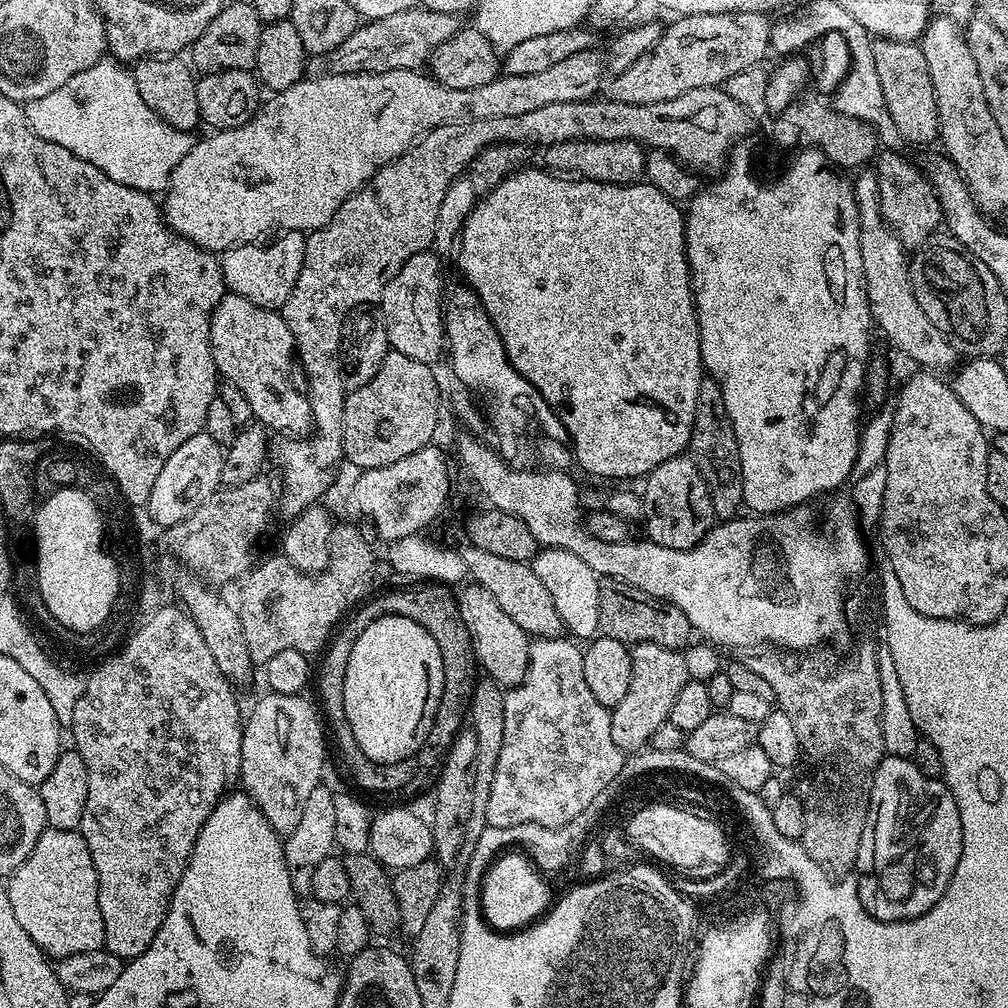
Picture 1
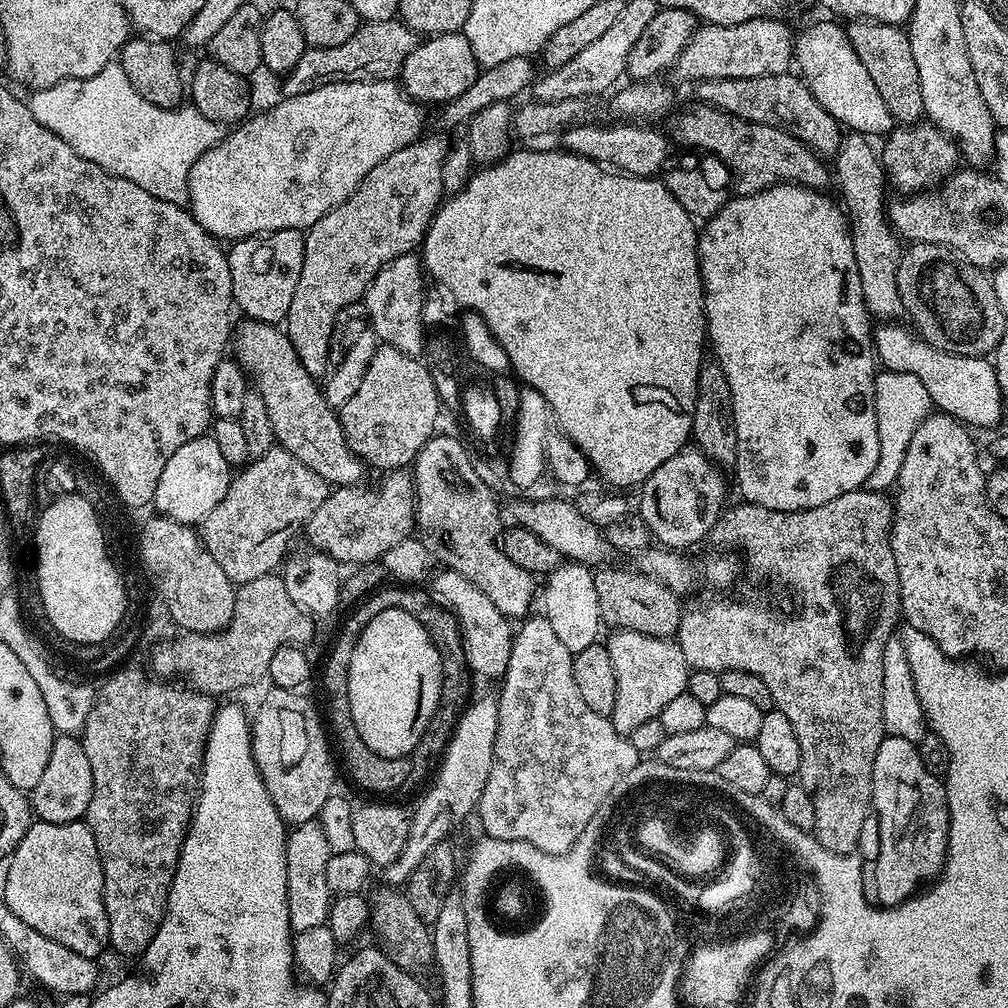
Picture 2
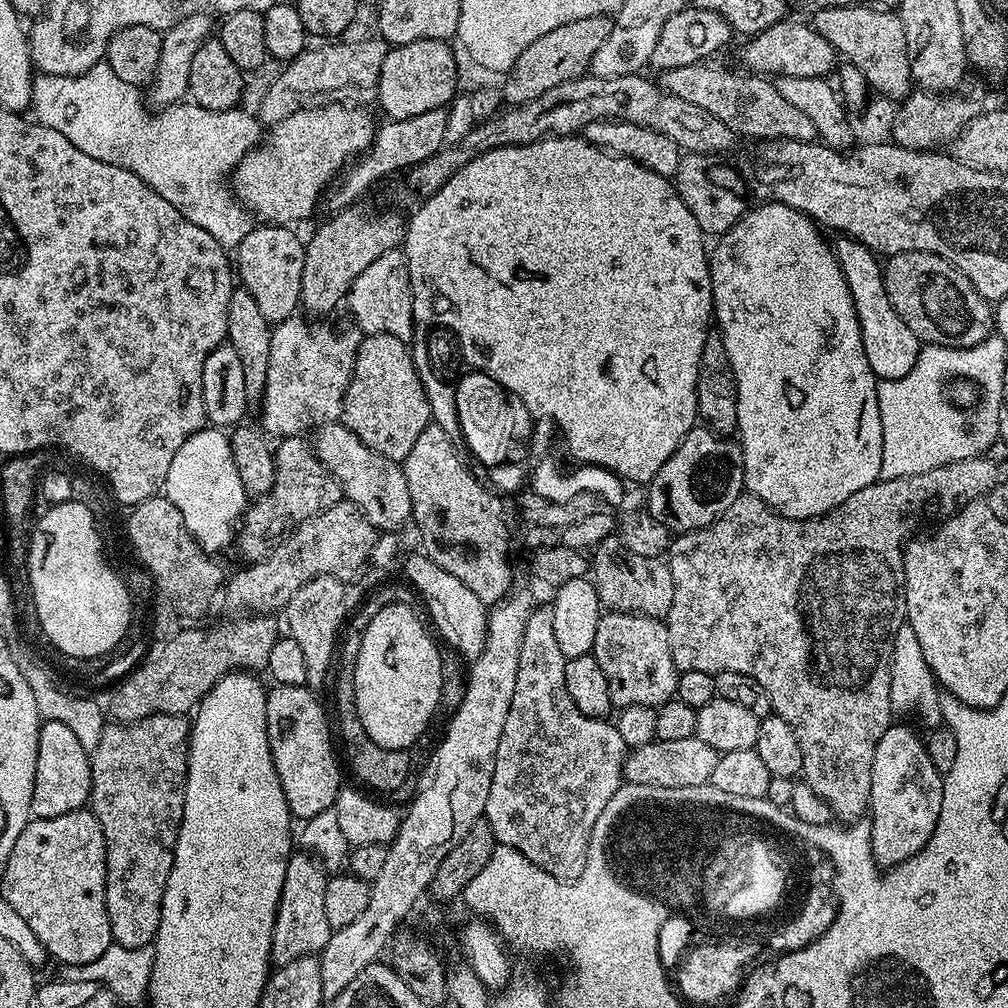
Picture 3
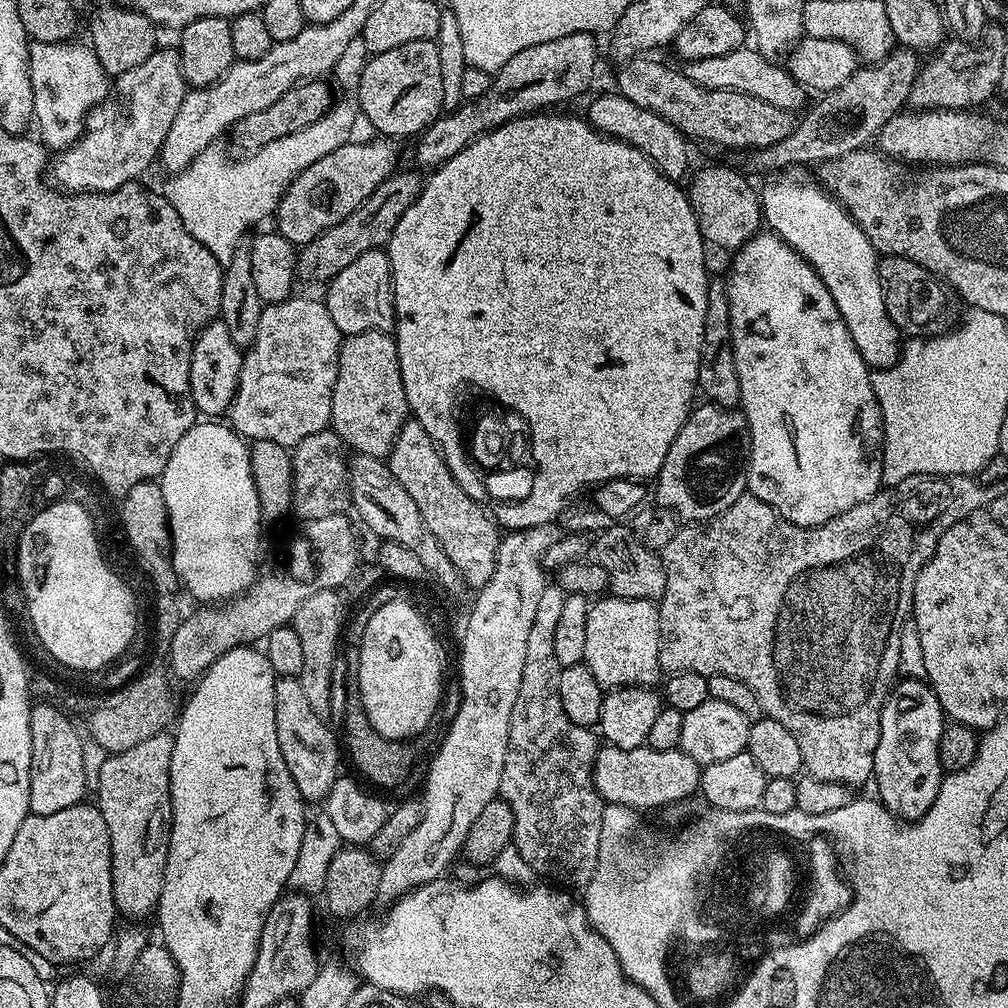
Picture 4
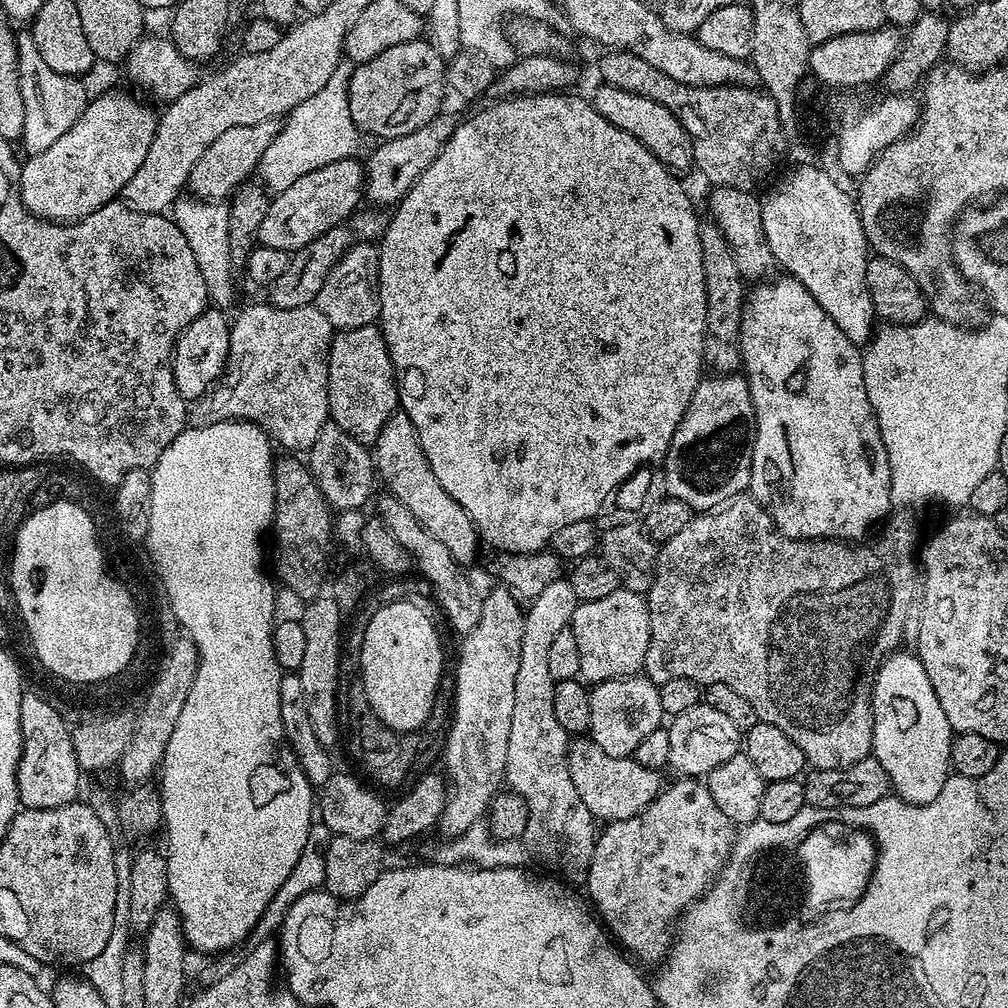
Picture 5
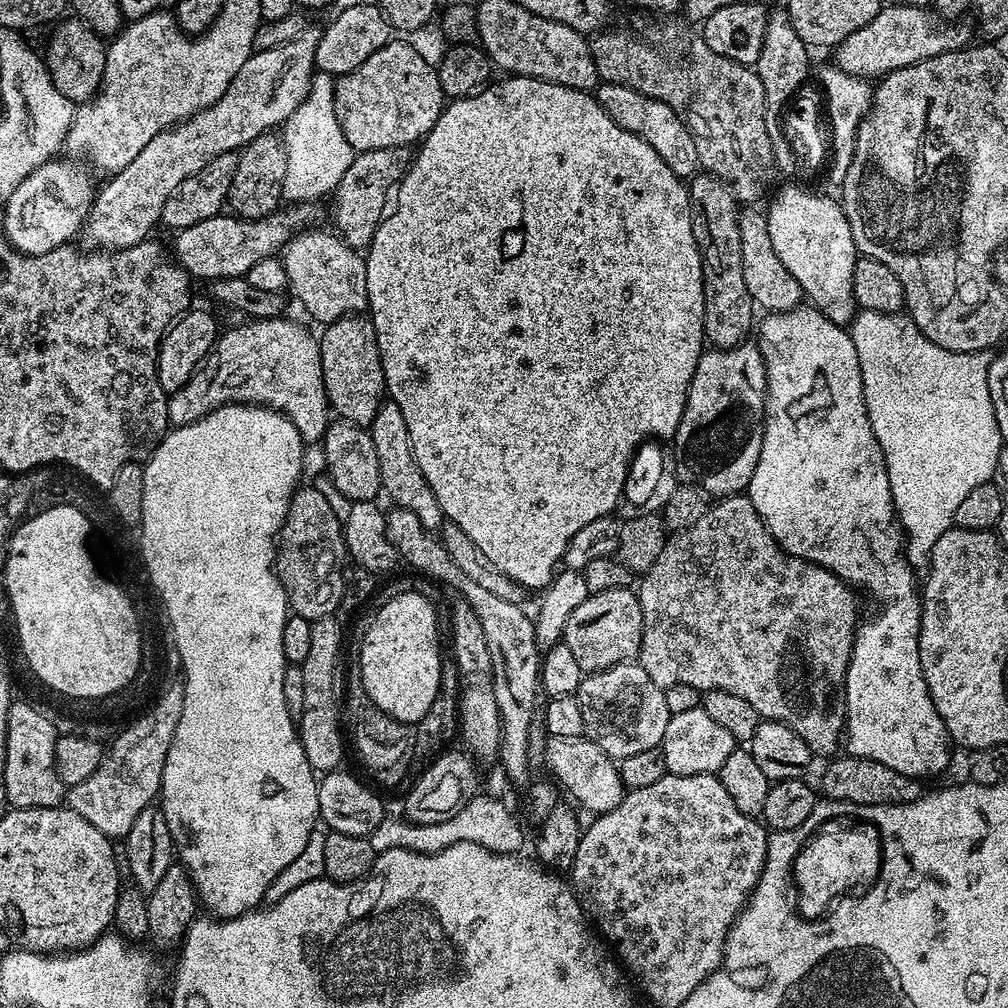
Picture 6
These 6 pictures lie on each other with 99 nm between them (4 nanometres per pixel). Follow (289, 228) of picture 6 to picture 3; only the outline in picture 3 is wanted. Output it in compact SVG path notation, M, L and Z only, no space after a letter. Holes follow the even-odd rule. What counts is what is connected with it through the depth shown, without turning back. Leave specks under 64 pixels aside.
M439 108L426 110L426 114L414 114L414 118L388 120L384 124L381 123L377 127L376 137L372 140L368 151L359 158L353 159L327 189L326 204L328 200L329 208L327 211L335 214L342 208L351 208L353 204L364 198L360 196L366 195L379 180L392 176L395 172L403 173L444 147L447 116L447 111Z

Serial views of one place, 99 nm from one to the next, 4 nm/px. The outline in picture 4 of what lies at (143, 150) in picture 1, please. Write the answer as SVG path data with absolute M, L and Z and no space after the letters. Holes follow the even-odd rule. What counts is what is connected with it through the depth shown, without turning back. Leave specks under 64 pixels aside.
M32 42L28 45L28 69L34 92L34 124L37 129L40 127L39 139L52 150L66 149L78 140L81 132L84 131L88 113L110 96L110 77L102 70L94 50L87 43L76 43ZM351 95L348 96L341 100L339 97L326 115L300 132L255 149L249 160L236 160L231 164L219 146L211 146L171 177L166 195L174 210L178 210L182 226L186 226L186 230L190 230L190 234L198 238L222 266L230 262L236 245L245 239L248 228L275 213L284 192L299 172L353 139L352 127L356 124L356 116L358 120L358 104Z

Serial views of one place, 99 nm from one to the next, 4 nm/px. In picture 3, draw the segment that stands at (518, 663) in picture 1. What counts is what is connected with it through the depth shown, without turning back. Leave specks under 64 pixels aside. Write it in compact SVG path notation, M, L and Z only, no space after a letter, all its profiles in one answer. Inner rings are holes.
M426 554L419 555L403 557L403 579L415 589L421 601L425 600L428 603L428 612L432 615L431 627L438 636L440 631L439 639L444 639L452 647L449 649L455 650L465 661L478 659L486 646L488 608L482 602L482 598L478 598L478 594L474 594L474 590L469 590L459 578L454 578L454 574L442 570L442 566L438 566L438 562L434 562Z

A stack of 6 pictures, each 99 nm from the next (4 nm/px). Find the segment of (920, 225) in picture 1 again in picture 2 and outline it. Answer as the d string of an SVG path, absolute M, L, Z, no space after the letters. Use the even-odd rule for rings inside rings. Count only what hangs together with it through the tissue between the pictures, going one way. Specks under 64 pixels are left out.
M931 122L900 124L883 137L882 143L884 149L881 147L878 155L884 165L885 177L900 194L926 192L939 186L946 177L957 171L962 160L955 140Z

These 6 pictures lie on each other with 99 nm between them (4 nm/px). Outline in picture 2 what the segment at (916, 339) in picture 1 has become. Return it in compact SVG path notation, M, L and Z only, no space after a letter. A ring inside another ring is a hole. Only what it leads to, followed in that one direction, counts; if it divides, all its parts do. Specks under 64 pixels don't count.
M849 131L841 135L840 149L834 157L834 184L840 187L839 199L846 209L846 219L850 225L852 234L852 245L854 246L854 258L858 266L858 278L862 282L862 294L864 304L868 307L869 313L873 317L877 316L877 321L892 322L897 319L896 315L904 312L902 298L898 294L898 282L896 281L896 271L902 251L902 241L895 232L892 231L891 224L888 223L886 211L886 195L884 196L884 184L886 188L886 177L884 165L881 164L877 149L872 149L873 141L865 136L863 132Z

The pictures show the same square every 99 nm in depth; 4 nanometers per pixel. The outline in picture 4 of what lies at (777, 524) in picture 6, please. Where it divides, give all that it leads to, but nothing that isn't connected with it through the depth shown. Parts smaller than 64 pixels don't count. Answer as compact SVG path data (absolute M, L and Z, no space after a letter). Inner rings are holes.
M761 230L751 236L745 244L735 249L732 269L726 275L728 301L730 302L730 326L732 327L732 349L734 362L738 370L740 383L740 403L748 429L752 449L748 451L748 486L747 491L762 502L766 502L782 519L789 520L803 528L813 528L819 524L838 518L846 510L858 506L858 502L866 502L875 492L879 492L884 479L884 419L880 417L880 403L872 395L872 372L868 364L858 354L858 346L850 338L850 330L846 330L846 322L838 314L830 292L818 278L815 270L802 259L797 252L781 236L771 230ZM901 679L893 684L892 691L884 699L872 775L875 795L897 820L920 820L922 814L934 806L934 798L938 798L940 784L946 775L938 758L938 742L945 723L942 706L923 679Z

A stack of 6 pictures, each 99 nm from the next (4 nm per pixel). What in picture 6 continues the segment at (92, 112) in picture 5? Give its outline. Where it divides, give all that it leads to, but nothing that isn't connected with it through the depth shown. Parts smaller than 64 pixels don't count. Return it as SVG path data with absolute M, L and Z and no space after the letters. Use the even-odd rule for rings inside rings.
M53 158L38 166L29 176L22 178L14 194L3 201L2 235L17 252L37 256L61 248L73 239L71 236L75 232L77 235L81 231L84 221L88 219L88 211L96 199L97 185L92 185L92 180L88 177L89 169L83 163L68 158L60 159Z

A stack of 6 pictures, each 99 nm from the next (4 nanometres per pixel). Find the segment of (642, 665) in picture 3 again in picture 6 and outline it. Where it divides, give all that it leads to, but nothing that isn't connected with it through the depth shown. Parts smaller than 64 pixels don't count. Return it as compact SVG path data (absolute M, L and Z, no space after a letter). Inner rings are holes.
M631 587L602 590L588 595L586 602L570 614L562 642L570 646L570 654L585 674L601 672L615 664L635 661L642 642L642 606L640 597Z

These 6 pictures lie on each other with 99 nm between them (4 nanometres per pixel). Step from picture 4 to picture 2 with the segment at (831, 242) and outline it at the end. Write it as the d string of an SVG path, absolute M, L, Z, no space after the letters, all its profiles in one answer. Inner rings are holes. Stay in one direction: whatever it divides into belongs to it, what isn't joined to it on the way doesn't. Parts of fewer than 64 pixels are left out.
M884 322L879 327L873 331L872 346L877 361L887 371L915 372L922 386L926 386L933 405L941 413L954 417L969 429L992 428L999 422L1000 411L1002 411L1000 387L994 378L980 380L969 388L952 388L952 368L948 364L940 364L942 354L937 348L932 348L927 342L921 340L915 331L907 327L904 329L900 322Z

